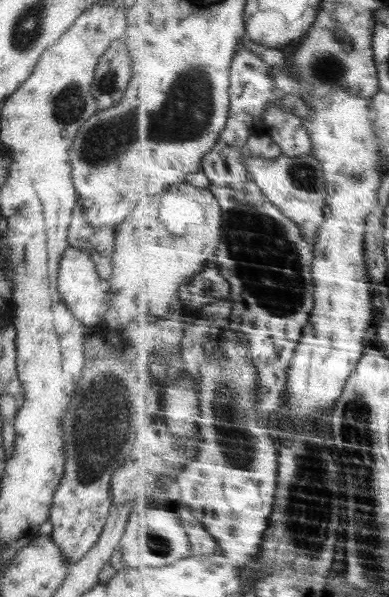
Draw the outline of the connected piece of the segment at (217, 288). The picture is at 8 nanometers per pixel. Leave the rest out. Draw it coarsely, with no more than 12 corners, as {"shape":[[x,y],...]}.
{"shape":[[219,264],[207,266],[183,301],[192,307],[231,299],[231,283]]}

